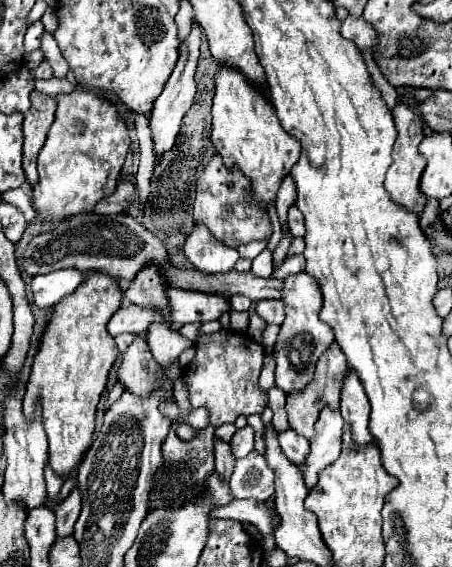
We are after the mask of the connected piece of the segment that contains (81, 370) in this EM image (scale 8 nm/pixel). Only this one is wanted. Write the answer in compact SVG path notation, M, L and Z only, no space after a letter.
M87 273L83 285L51 311L51 325L39 341L39 353L31 367L23 413L33 413L33 403L39 399L43 407L43 427L49 441L49 463L55 473L65 477L83 457L93 439L95 407L107 383L107 373L117 357L117 345L107 333L107 321L123 303L119 281L107 273Z

